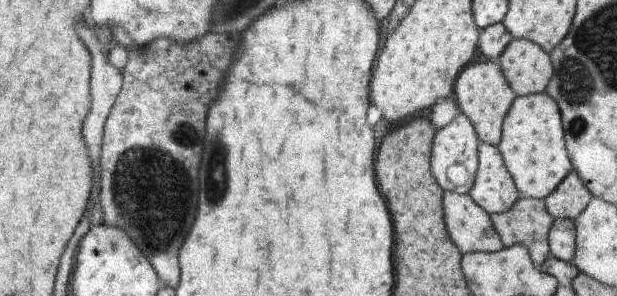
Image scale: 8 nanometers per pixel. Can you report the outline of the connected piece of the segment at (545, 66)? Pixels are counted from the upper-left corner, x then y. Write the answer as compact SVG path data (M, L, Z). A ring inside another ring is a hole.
M513 39L498 60L516 97L544 93L554 74L550 56L527 39Z

